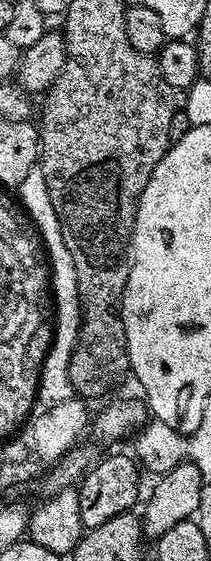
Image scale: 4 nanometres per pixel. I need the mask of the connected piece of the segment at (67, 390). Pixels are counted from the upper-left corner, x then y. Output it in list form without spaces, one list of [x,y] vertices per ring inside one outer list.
[[[36,167],[24,175],[24,183],[16,187],[16,197],[26,211],[30,222],[37,229],[42,244],[46,246],[46,255],[50,266],[50,284],[52,286],[52,313],[56,320],[52,325],[50,349],[42,361],[42,374],[38,376],[37,404],[42,407],[63,403],[75,396],[72,383],[68,379],[68,363],[78,338],[78,325],[82,321],[82,306],[78,304],[76,287],[76,267],[72,267],[72,255],[64,247],[64,235],[60,231],[60,219],[56,219],[56,207],[52,207],[52,198],[48,195],[48,183],[44,183],[44,171]]]

